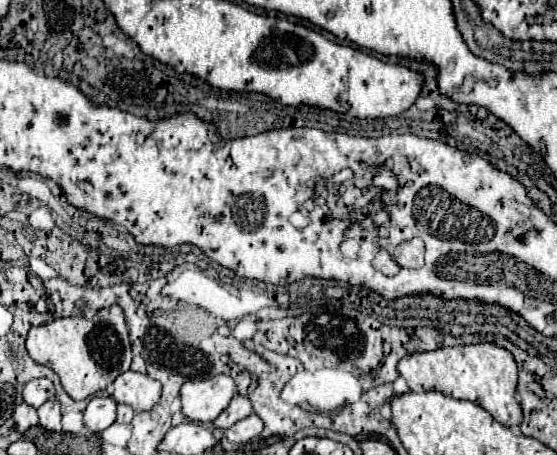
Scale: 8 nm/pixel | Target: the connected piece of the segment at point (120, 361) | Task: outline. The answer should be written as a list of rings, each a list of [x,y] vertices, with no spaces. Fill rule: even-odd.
[[[118,304],[100,308],[92,318],[78,314],[34,326],[28,332],[26,348],[32,360],[52,368],[60,376],[64,390],[74,400],[86,400],[88,396],[106,390],[106,386],[114,382],[120,372],[130,370],[132,362],[124,312]]]

